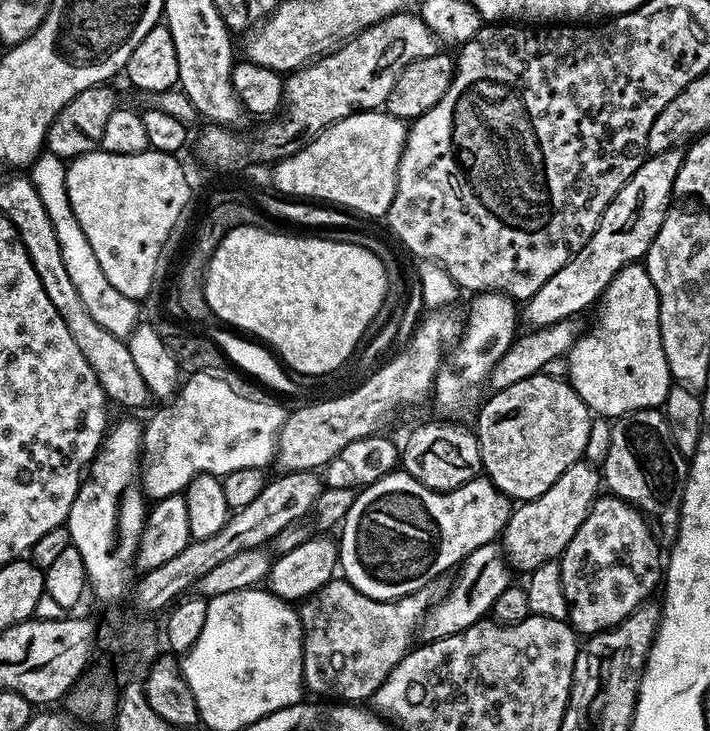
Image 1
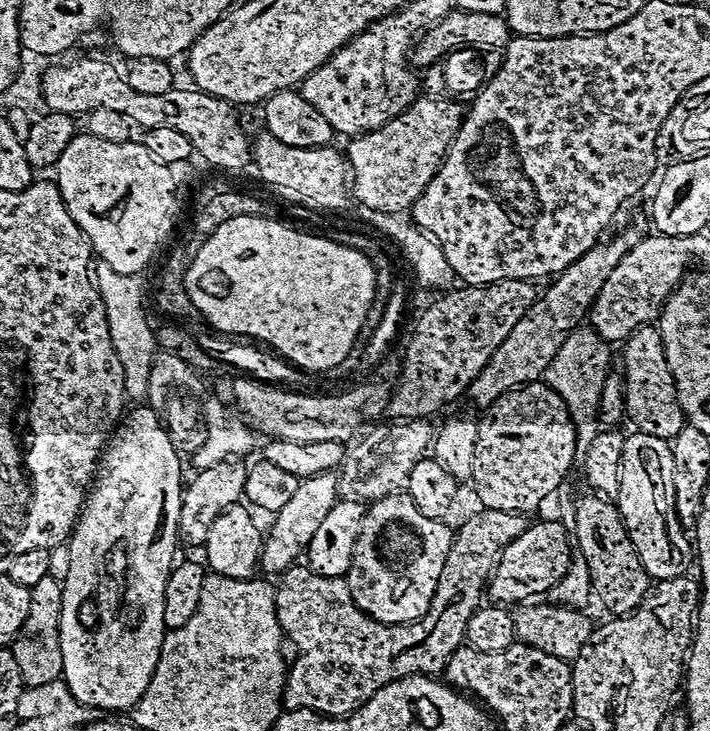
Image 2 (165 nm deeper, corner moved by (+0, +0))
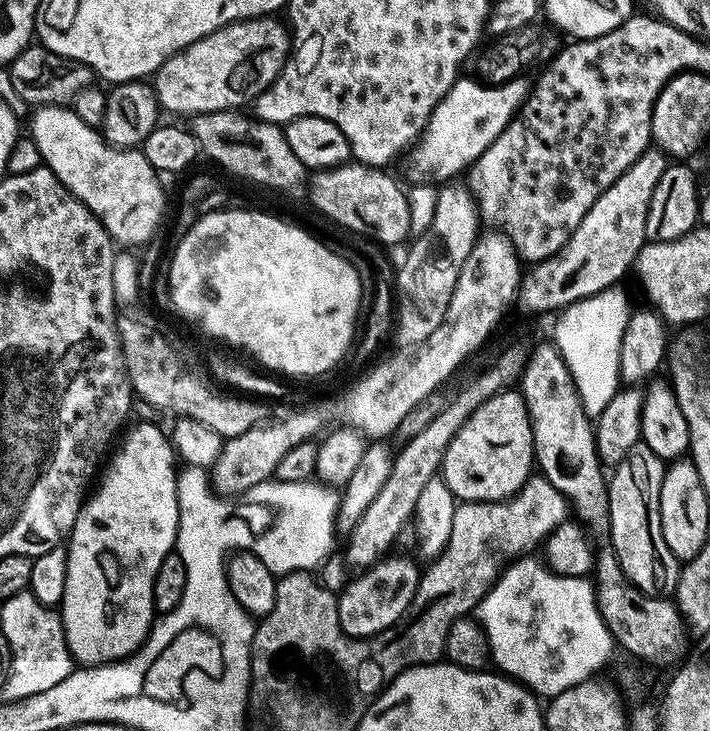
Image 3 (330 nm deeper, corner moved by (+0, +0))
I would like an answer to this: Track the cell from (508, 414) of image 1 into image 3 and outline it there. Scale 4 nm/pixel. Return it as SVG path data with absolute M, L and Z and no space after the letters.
M516 390L497 392L454 434L444 455L442 479L460 502L507 500L533 475L535 455L532 423L523 396Z

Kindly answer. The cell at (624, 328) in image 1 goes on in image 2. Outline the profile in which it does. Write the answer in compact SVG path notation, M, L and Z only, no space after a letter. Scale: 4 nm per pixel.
M645 326L634 329L622 344L624 349L624 406L627 419L636 423L635 427L646 434L654 434L654 438L662 438L671 442L686 423L684 411L678 402L676 387L670 374L670 366L666 366L666 354L662 346L659 327Z

